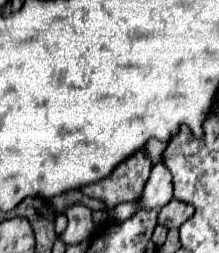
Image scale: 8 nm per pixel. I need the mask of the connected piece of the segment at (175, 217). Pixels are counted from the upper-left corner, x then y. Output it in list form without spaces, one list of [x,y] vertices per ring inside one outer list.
[[[173,199],[159,211],[159,225],[165,225],[167,229],[177,229],[177,227],[181,227],[181,223],[185,223],[189,217],[193,217],[193,213],[195,213],[193,205]]]

